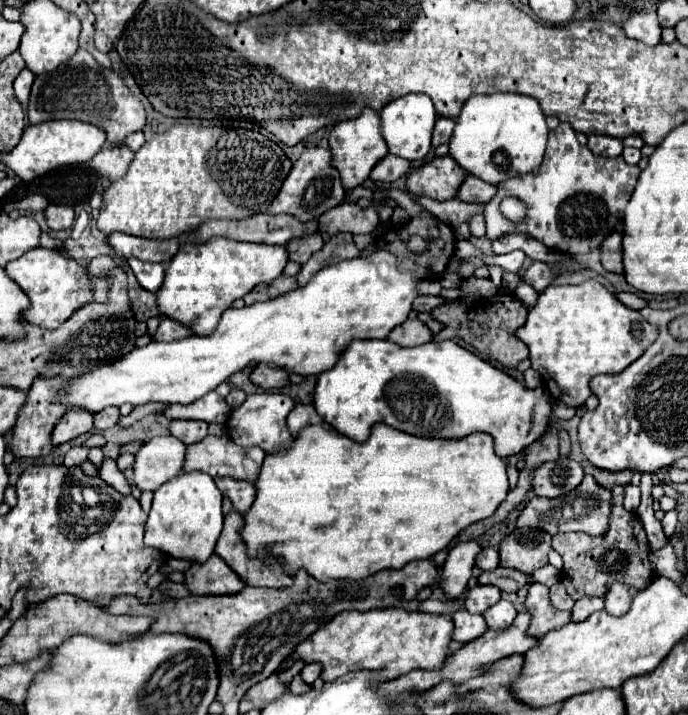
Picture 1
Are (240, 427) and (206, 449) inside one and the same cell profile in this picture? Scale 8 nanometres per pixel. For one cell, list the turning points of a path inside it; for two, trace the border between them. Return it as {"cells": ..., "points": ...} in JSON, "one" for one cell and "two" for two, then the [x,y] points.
{"cells":"two","points":[[225,434],[227,434],[228,437],[231,437],[231,440],[234,440],[239,446],[260,446],[266,452],[266,454]]}

